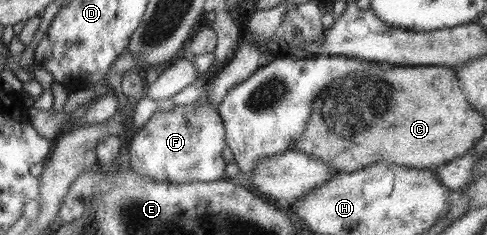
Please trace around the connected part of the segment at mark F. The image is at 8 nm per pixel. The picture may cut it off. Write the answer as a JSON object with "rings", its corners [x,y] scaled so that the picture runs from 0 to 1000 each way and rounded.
{"rings":[[[411,417],[382,451],[357,451],[351,468],[322,464],[306,515],[277,566],[263,613],[267,719],[279,745],[316,757],[324,779],[431,779],[464,762],[464,685],[456,634],[466,626],[462,604],[462,540],[446,464],[439,464],[421,421]]]}

